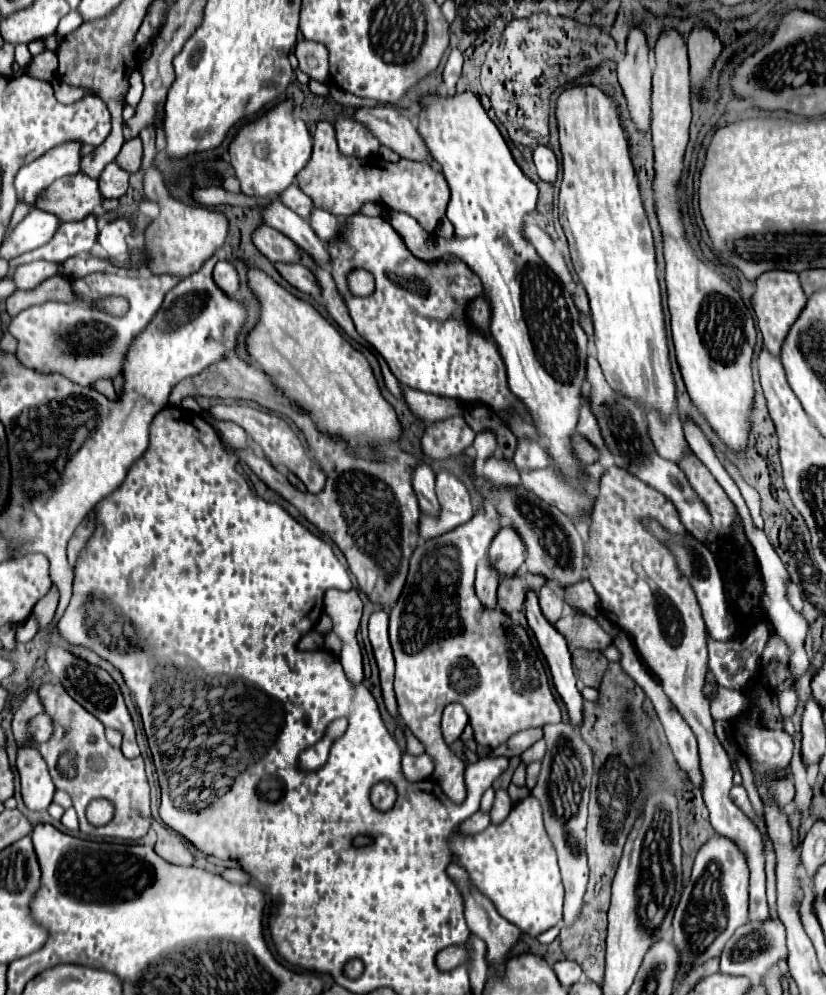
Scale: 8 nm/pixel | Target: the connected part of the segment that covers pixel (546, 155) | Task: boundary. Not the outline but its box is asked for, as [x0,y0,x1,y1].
[534,145,558,183]

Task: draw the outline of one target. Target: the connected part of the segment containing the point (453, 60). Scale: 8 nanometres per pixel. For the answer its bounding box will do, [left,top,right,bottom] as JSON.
[444,49,464,93]

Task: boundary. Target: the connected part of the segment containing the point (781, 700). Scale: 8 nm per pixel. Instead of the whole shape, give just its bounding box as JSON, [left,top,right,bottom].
[778,685,798,719]

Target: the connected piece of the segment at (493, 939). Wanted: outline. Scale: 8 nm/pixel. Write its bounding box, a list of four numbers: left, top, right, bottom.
[446,857,520,975]

